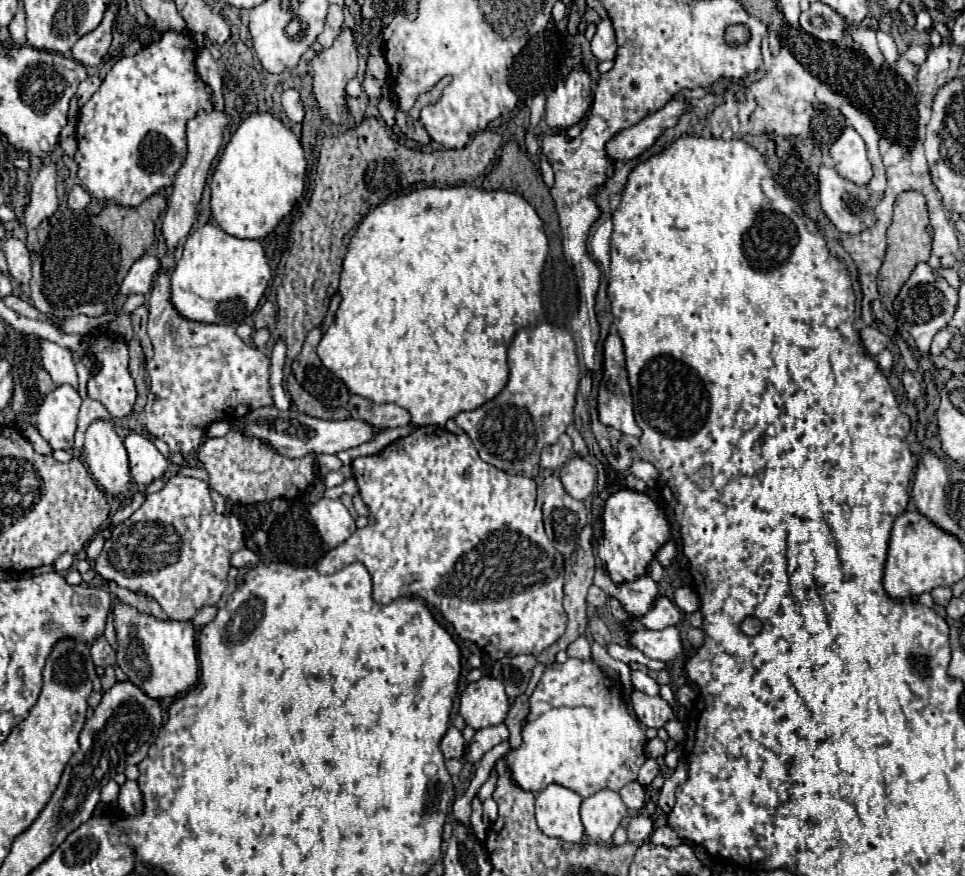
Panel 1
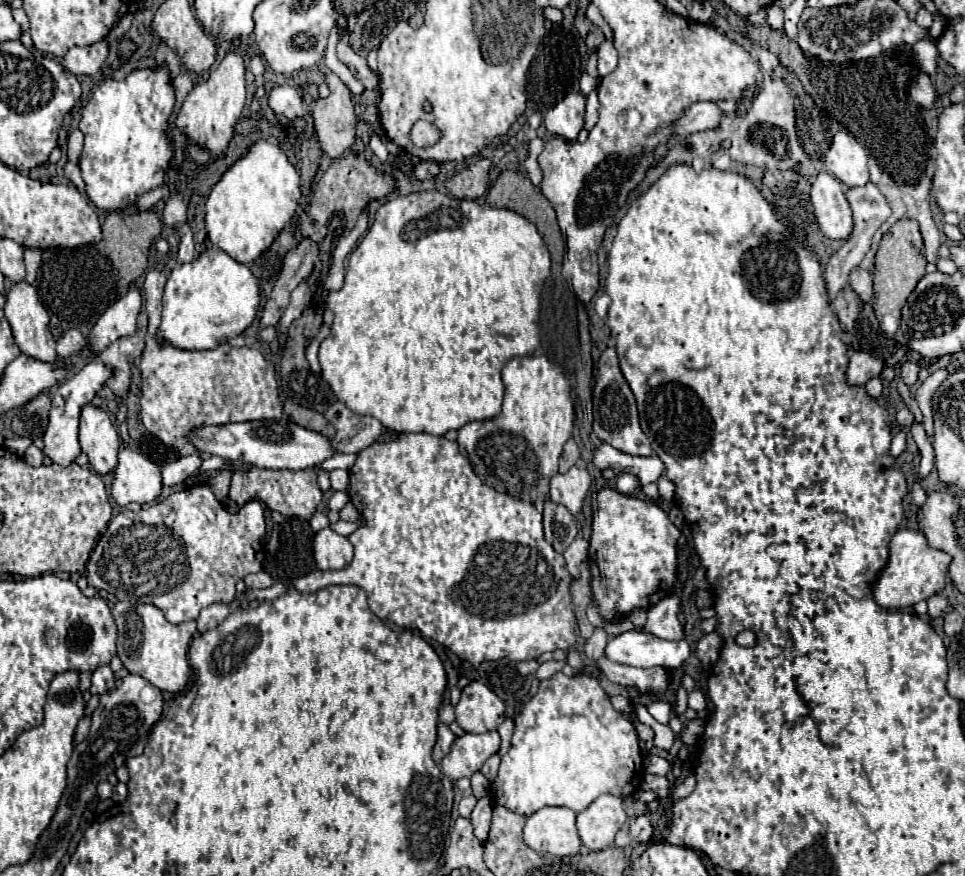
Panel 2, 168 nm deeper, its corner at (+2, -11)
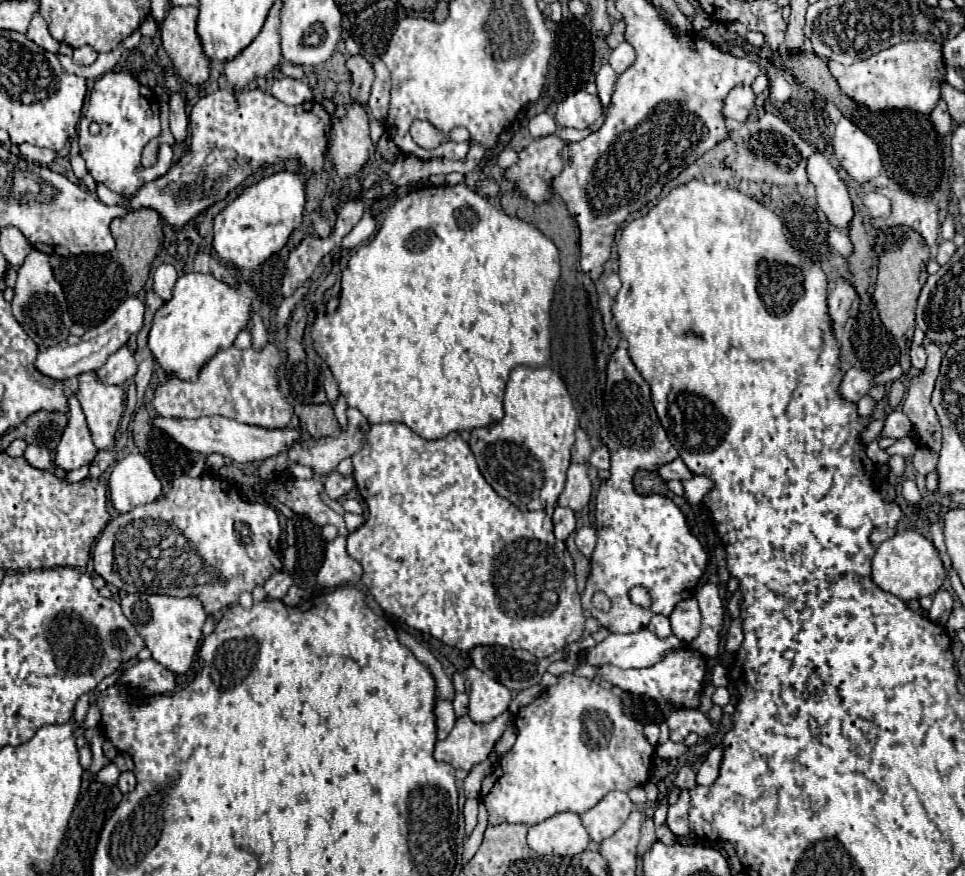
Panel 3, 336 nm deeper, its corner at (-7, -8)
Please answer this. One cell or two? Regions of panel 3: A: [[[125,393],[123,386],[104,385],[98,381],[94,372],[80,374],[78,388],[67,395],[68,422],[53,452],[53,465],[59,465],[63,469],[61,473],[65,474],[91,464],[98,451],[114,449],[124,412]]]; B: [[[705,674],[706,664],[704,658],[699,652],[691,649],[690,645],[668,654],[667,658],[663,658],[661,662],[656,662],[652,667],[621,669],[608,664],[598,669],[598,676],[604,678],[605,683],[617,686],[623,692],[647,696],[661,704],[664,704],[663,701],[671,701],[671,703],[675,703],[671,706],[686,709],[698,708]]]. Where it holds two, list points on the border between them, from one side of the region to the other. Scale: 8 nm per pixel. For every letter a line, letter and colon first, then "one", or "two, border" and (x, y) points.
A: two, border (76, 391), (76, 397), (82, 409), (91, 440), (98, 450)
B: one

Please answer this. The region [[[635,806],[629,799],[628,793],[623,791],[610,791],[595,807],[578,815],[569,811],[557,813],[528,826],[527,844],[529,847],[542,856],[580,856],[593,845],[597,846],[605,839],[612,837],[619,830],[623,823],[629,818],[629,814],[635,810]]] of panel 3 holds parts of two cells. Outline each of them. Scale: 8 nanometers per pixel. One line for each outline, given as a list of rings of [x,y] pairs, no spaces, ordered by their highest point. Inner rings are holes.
[[[610,791],[595,807],[581,814],[582,825],[585,826],[593,845],[597,846],[612,837],[635,808],[628,793]]]
[[[564,811],[528,826],[527,844],[542,856],[580,856],[592,840],[577,813]]]

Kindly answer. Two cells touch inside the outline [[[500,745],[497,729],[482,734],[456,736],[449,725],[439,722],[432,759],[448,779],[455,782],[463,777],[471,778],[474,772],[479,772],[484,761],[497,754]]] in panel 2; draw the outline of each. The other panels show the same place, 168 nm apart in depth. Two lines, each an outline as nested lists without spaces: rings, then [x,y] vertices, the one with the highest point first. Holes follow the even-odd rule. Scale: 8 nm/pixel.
[[[443,722],[438,723],[436,745],[432,749],[432,759],[435,763],[438,764],[443,756],[448,753],[455,738],[457,736],[451,732],[449,725],[443,724]]]
[[[497,729],[482,734],[465,733],[455,738],[438,765],[453,782],[463,777],[471,778],[474,772],[480,771],[489,756],[497,754],[500,745]]]

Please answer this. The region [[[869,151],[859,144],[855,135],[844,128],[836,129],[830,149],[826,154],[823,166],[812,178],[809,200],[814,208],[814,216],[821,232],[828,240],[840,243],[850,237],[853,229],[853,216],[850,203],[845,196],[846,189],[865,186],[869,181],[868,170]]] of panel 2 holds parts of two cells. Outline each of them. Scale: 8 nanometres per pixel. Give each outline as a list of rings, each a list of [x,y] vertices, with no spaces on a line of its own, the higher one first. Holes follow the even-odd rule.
[[[838,128],[832,137],[823,168],[836,176],[844,188],[854,190],[869,181],[868,159],[869,151],[859,144],[855,135]]]
[[[824,169],[818,170],[811,183],[809,200],[821,232],[833,242],[846,241],[854,222],[843,183]]]

